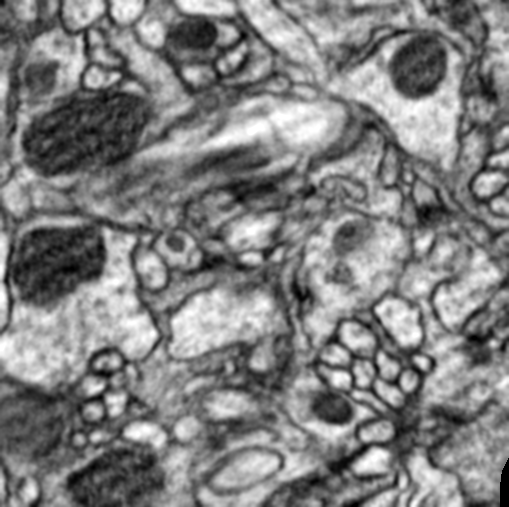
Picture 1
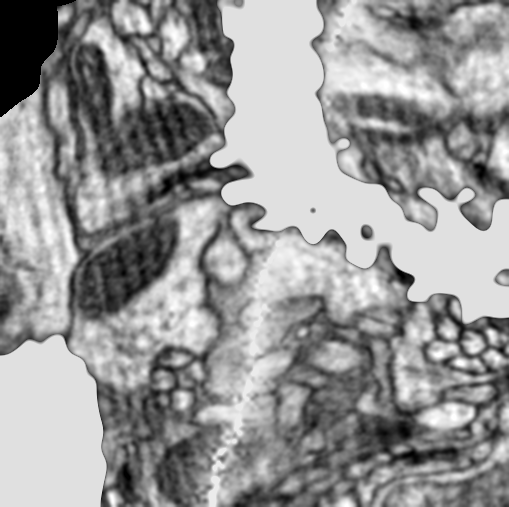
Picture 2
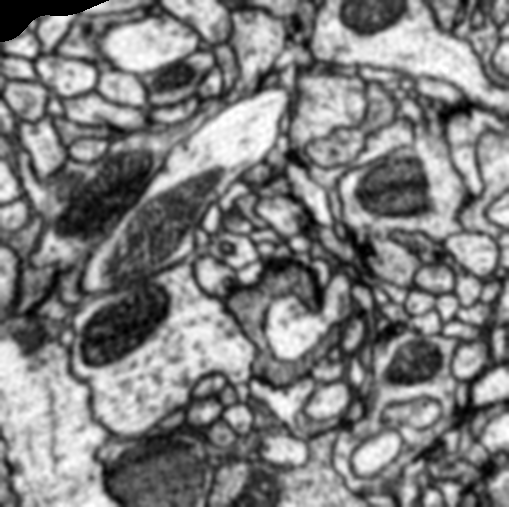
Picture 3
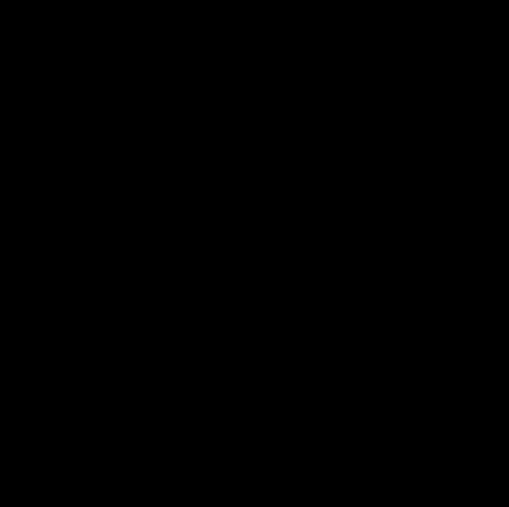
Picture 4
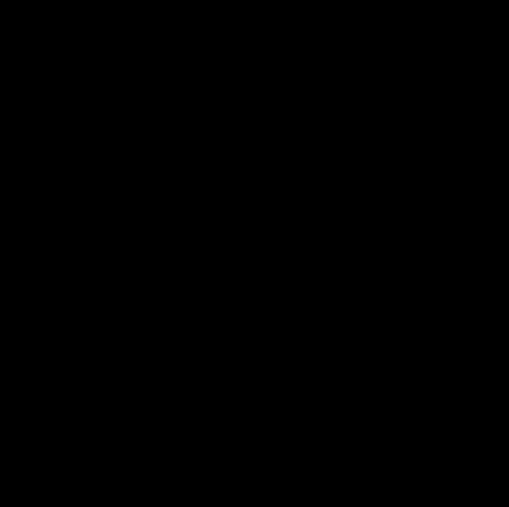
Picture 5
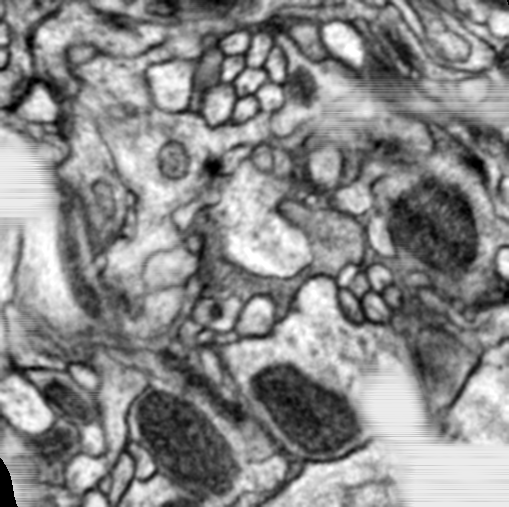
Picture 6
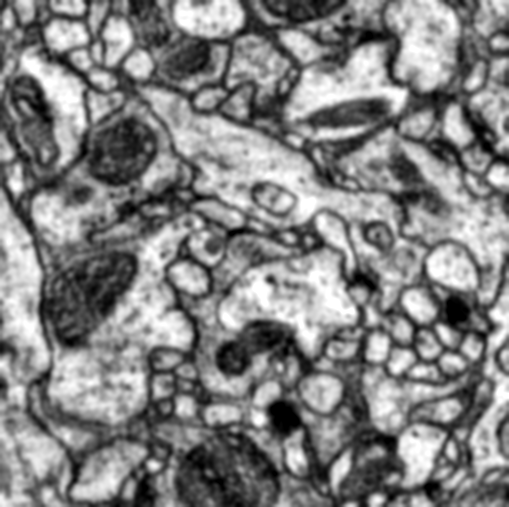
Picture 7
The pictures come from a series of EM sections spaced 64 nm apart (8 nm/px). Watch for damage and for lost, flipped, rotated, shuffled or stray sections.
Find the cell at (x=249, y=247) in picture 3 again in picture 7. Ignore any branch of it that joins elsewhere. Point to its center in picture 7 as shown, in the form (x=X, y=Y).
(x=206, y=248)

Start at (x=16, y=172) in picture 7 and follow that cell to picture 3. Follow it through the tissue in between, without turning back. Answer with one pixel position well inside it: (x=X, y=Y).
(x=12, y=216)

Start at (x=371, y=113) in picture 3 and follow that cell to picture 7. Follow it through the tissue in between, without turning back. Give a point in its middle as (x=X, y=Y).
(x=413, y=125)

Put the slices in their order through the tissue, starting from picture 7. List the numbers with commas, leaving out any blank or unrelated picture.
7, 2, 6, 1, 3

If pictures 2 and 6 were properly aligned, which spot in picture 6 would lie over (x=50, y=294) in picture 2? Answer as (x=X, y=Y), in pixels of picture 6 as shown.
(x=362, y=474)

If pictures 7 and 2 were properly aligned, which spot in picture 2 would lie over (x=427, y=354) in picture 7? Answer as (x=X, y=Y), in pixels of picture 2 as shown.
(x=472, y=350)

